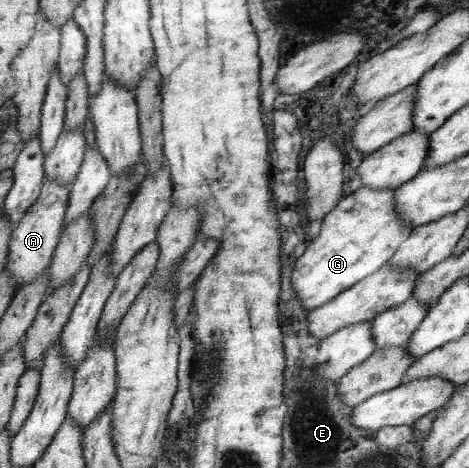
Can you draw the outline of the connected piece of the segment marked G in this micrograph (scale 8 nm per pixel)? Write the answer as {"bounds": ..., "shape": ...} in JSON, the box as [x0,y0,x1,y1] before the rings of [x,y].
{"bounds":[292,186,413,310],"shape":[[[364,186],[346,195],[320,220],[318,232],[292,269],[292,287],[302,306],[314,310],[326,305],[341,292],[384,268],[412,232],[413,228],[397,214],[394,188],[370,190]]]}

